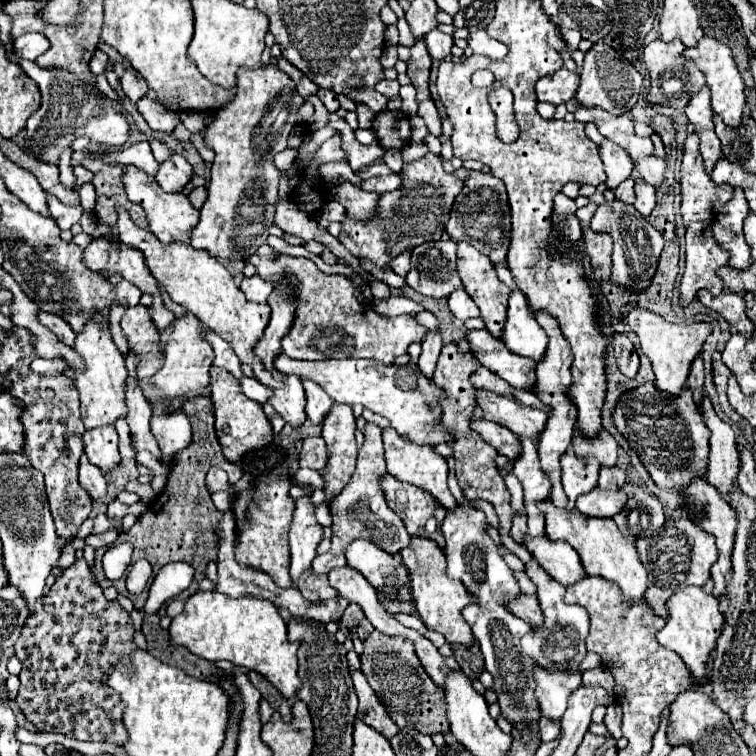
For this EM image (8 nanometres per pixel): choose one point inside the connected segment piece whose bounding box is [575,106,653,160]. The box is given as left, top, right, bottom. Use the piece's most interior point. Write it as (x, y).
(619, 129)

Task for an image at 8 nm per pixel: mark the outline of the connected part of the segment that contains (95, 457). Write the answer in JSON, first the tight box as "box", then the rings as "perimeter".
{"box":[83,426,121,472],"perimeter":[[[103,426],[85,432],[83,442],[89,462],[101,468],[103,472],[113,472],[121,464],[121,456],[117,450],[117,432],[113,426]]]}

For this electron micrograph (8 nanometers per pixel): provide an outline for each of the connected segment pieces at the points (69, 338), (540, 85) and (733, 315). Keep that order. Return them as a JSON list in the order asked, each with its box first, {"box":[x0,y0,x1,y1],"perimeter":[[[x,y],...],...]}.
[{"box":[39,312,75,346],"perimeter":[[[39,312],[39,320],[43,326],[47,326],[51,332],[55,332],[63,344],[67,344],[67,346],[75,344],[75,332],[71,330],[71,326],[63,318],[49,314],[49,312]]]},{"box":[535,68,579,106],"perimeter":[[[561,68],[553,74],[547,74],[537,80],[535,92],[539,102],[549,102],[553,106],[569,102],[579,88],[579,74],[567,68]]]},{"box":[699,290,753,338],"perimeter":[[[701,290],[699,292],[699,302],[705,308],[711,308],[715,312],[719,312],[739,334],[743,334],[745,338],[751,338],[753,334],[753,322],[745,316],[745,300],[737,294],[721,294],[721,296],[711,296],[711,292]]]}]

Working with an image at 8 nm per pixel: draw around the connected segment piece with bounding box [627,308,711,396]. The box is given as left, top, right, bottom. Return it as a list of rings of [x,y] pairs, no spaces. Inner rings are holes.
[[[633,308],[629,314],[629,326],[641,340],[643,354],[651,360],[653,372],[655,372],[655,386],[661,392],[667,392],[671,396],[681,394],[683,388],[687,388],[687,376],[691,370],[693,360],[703,350],[703,344],[707,336],[711,334],[711,324],[707,322],[693,322],[693,324],[671,324],[663,320],[657,314],[651,314],[649,310]]]

